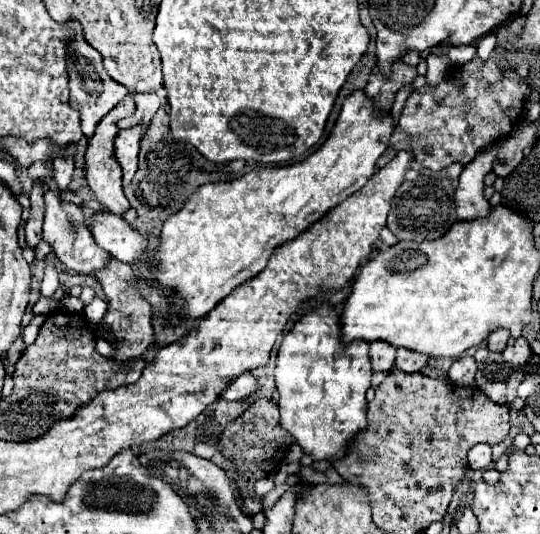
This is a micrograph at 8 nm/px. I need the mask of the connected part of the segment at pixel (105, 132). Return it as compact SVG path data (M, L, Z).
M126 95L96 127L96 133L94 137L88 141L88 149L86 149L86 183L90 185L92 189L92 195L96 197L96 201L110 213L114 215L124 215L128 209L130 209L130 203L122 191L122 169L118 167L116 159L112 157L114 155L114 149L112 149L112 141L114 141L114 135L118 133L118 127L116 127L116 121L122 119L122 117L128 117L130 113L134 113L134 99L132 95Z

